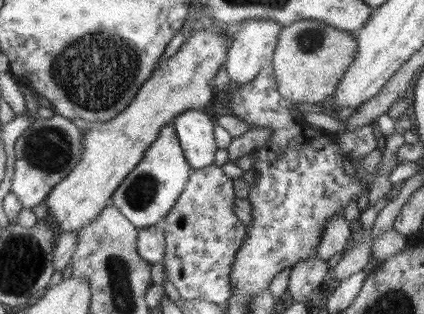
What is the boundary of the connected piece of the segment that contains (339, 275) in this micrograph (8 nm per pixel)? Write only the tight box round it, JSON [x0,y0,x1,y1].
[334,226,373,282]

